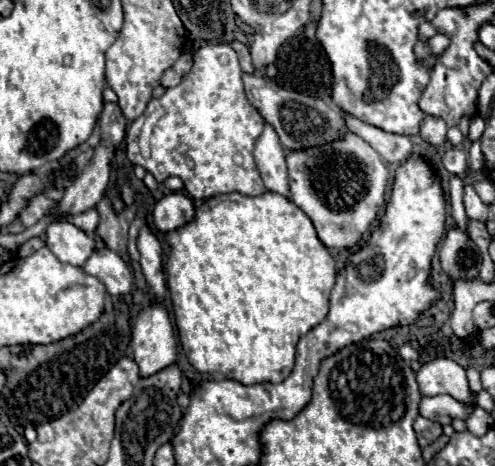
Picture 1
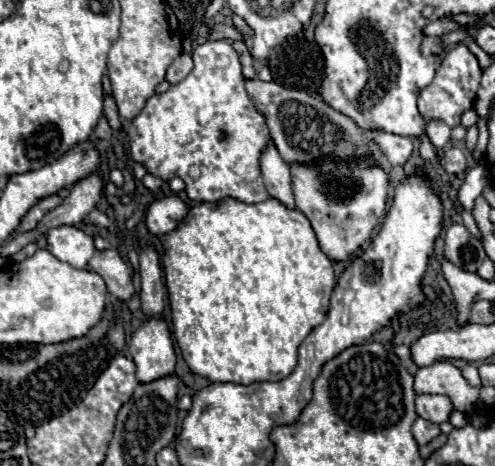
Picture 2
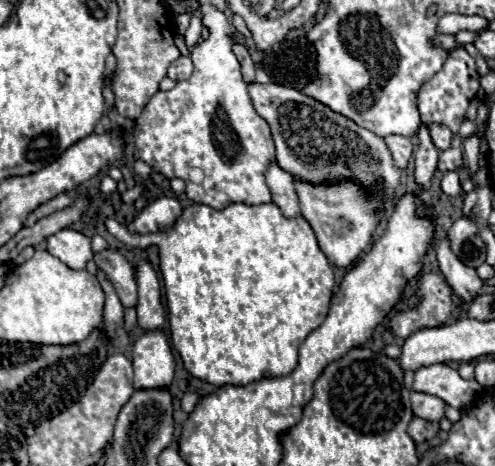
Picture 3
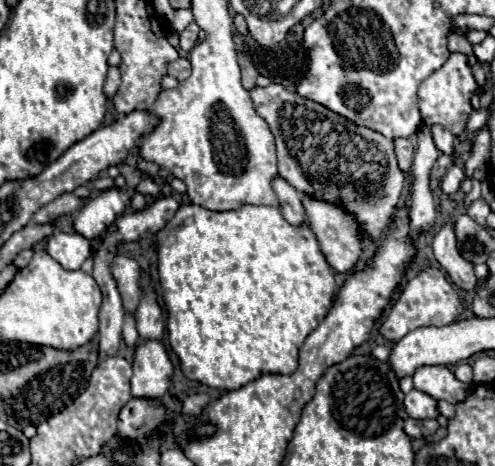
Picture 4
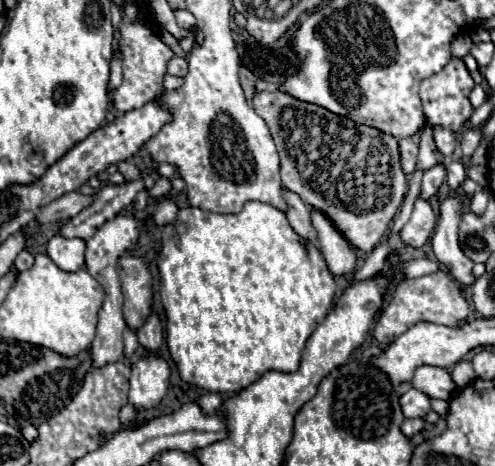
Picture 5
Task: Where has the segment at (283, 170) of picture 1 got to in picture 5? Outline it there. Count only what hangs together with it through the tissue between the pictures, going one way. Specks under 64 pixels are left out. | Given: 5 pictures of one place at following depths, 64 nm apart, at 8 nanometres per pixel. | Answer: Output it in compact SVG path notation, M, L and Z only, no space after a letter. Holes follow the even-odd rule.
M284 190L284 200L290 206L288 212L286 212L286 218L288 218L290 226L294 228L294 232L306 242L316 242L318 234L312 226L310 208L300 200L300 196L296 196L294 192L288 192L288 190Z

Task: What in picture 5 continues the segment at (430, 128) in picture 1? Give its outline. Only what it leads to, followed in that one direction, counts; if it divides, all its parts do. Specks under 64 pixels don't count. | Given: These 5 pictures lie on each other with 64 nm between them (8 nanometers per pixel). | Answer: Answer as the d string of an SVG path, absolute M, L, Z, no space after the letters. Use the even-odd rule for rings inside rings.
M434 128L434 142L436 142L436 148L446 156L450 158L454 148L456 148L456 136L452 130L446 130L446 128Z

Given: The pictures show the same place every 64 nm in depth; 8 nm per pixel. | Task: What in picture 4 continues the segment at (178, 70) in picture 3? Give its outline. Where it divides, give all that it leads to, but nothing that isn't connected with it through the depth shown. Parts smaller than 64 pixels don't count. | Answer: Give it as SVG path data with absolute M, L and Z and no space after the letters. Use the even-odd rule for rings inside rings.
M178 58L176 62L170 64L168 74L172 74L172 76L178 78L178 80L184 80L184 78L188 76L188 70L190 70L190 62L188 62L186 58Z

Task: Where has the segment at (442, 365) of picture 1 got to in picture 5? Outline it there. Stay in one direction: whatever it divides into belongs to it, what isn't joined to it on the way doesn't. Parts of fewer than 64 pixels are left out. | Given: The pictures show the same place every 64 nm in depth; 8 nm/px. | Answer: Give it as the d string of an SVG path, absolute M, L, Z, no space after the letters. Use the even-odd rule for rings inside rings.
M420 366L414 372L412 386L428 394L430 398L442 398L442 400L450 400L450 396L456 390L456 384L452 382L450 374L438 366Z

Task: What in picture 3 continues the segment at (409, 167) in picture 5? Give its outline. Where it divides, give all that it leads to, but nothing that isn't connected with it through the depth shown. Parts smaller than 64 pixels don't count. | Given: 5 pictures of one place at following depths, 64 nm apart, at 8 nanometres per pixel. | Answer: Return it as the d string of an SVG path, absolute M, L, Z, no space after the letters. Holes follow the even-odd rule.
M388 136L384 140L386 140L386 144L388 144L388 148L390 148L392 156L394 156L396 166L400 170L404 170L408 160L410 160L410 156L412 156L412 150L414 150L412 142L408 138L404 138L404 136Z

